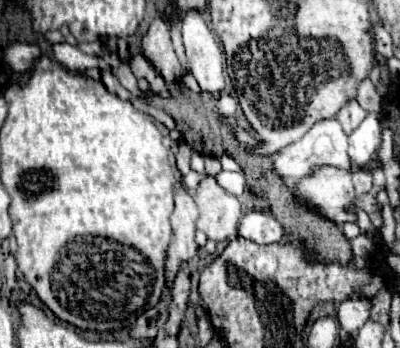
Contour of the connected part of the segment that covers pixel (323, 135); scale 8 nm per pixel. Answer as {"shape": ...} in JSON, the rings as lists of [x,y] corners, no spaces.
{"shape":[[[330,118],[330,120],[322,120],[322,122],[316,122],[312,126],[312,130],[298,142],[294,144],[288,144],[286,148],[282,148],[278,152],[278,156],[274,158],[272,162],[272,172],[284,180],[284,182],[294,182],[302,176],[306,176],[310,172],[312,166],[316,164],[330,164],[330,166],[336,166],[336,168],[350,168],[350,156],[348,156],[348,136],[344,134],[340,122],[336,118]]]}

